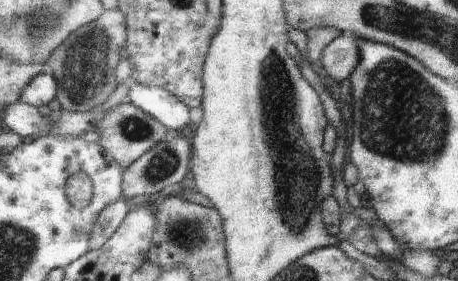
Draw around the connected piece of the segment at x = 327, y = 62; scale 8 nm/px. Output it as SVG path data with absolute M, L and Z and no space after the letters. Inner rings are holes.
M342 33L333 42L327 44L321 56L323 70L338 83L349 78L357 62L359 62L357 38L351 33Z

